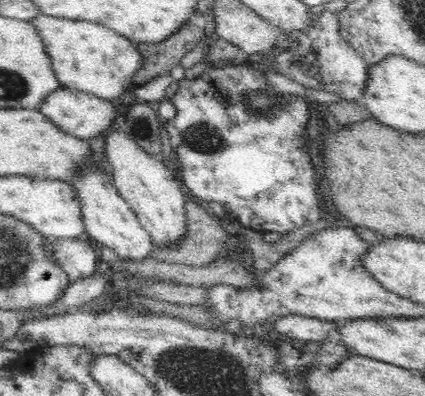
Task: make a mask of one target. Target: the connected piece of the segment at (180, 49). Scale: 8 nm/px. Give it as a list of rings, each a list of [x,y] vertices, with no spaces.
[[[188,21],[164,41],[137,42],[136,46],[141,53],[141,64],[132,78],[134,85],[170,74],[171,69],[181,65],[182,57],[194,48],[198,39],[201,39],[204,34],[202,28]]]

